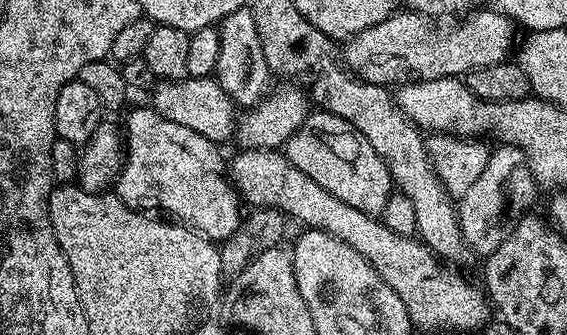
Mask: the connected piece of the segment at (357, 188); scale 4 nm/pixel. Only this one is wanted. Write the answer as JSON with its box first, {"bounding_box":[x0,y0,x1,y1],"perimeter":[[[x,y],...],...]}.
{"bounding_box":[284,113,395,215],"perimeter":[[[307,113],[297,132],[286,142],[284,153],[289,162],[304,172],[304,176],[312,176],[324,192],[332,192],[336,200],[344,200],[365,214],[381,215],[395,193],[394,181],[376,148],[372,148],[348,120],[340,120],[335,114]]]}

